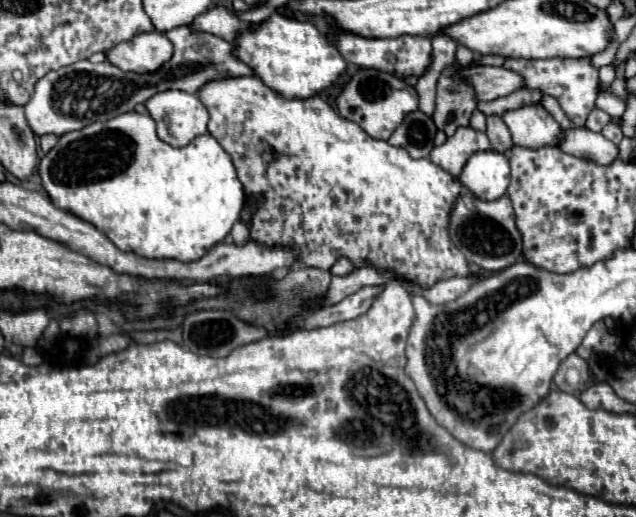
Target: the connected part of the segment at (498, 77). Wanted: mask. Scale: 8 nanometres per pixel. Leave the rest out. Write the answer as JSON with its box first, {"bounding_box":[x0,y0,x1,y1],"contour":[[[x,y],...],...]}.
{"bounding_box":[468,65,522,101],"contour":[[[472,65],[472,69],[468,69],[468,81],[472,81],[472,89],[476,89],[476,101],[492,101],[522,89],[522,77],[504,67]]]}

